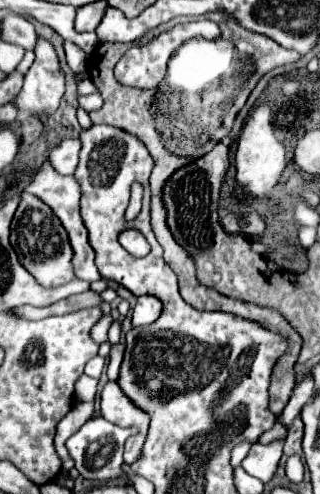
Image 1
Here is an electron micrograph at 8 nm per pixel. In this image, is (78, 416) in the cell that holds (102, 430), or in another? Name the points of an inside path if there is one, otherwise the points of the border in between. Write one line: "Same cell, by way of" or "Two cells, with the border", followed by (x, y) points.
Two cells, with the border (75, 467), (74, 460), (66, 449), (66, 441), (74, 433), (77, 433), (80, 427), (89, 420)

